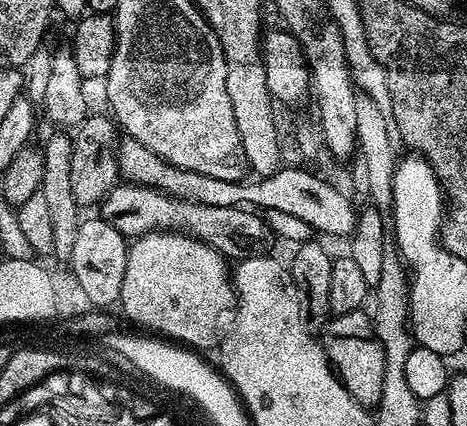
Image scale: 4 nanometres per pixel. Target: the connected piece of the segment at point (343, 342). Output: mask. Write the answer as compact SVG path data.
M362 309L337 314L327 319L321 331L321 345L343 387L357 404L375 408L381 400L385 373L385 352L380 335L376 333L372 315Z

